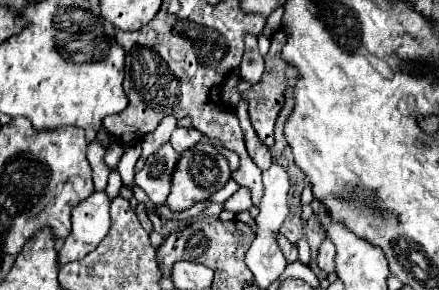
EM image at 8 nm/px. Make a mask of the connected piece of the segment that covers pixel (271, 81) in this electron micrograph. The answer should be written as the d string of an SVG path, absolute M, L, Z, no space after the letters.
M277 30L271 36L271 48L265 54L265 74L257 86L251 86L243 100L249 102L249 116L251 124L257 132L257 136L263 140L263 144L273 146L273 126L275 118L283 106L283 84L285 82L285 70L287 64L281 58L281 50L285 46L285 34L283 30Z

